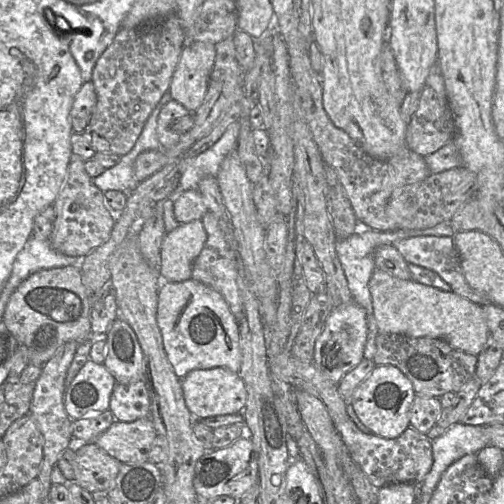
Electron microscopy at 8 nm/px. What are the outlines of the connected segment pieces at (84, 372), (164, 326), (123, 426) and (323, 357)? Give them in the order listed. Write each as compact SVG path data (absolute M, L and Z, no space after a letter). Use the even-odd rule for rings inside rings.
M88 361L64 390L63 403L68 416L74 421L109 410L116 384L103 364Z
M191 278L176 283L163 281L158 293L157 323L162 334L164 350L179 378L185 377L193 370L212 368L239 372L242 354L238 320L223 296L211 287Z
M147 417L133 422L115 421L91 442L122 464L132 465L149 461L149 452L156 436L153 422Z
M356 302L334 308L316 340L313 364L335 385L364 359L368 337L366 312Z

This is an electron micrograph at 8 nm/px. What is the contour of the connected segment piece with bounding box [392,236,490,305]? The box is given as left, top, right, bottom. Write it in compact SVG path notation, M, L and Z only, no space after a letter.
M417 236L395 241L392 245L403 256L408 264L414 264L437 273L449 286L451 291L479 305L489 304L489 299L474 290L467 283L460 257L451 237Z

